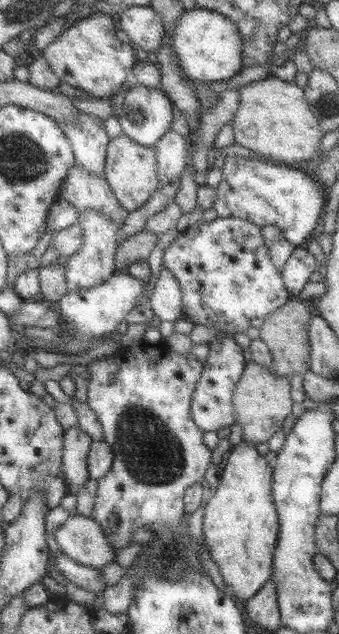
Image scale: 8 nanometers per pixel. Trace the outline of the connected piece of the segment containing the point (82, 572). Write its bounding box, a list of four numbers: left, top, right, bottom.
[50,552,108,594]

